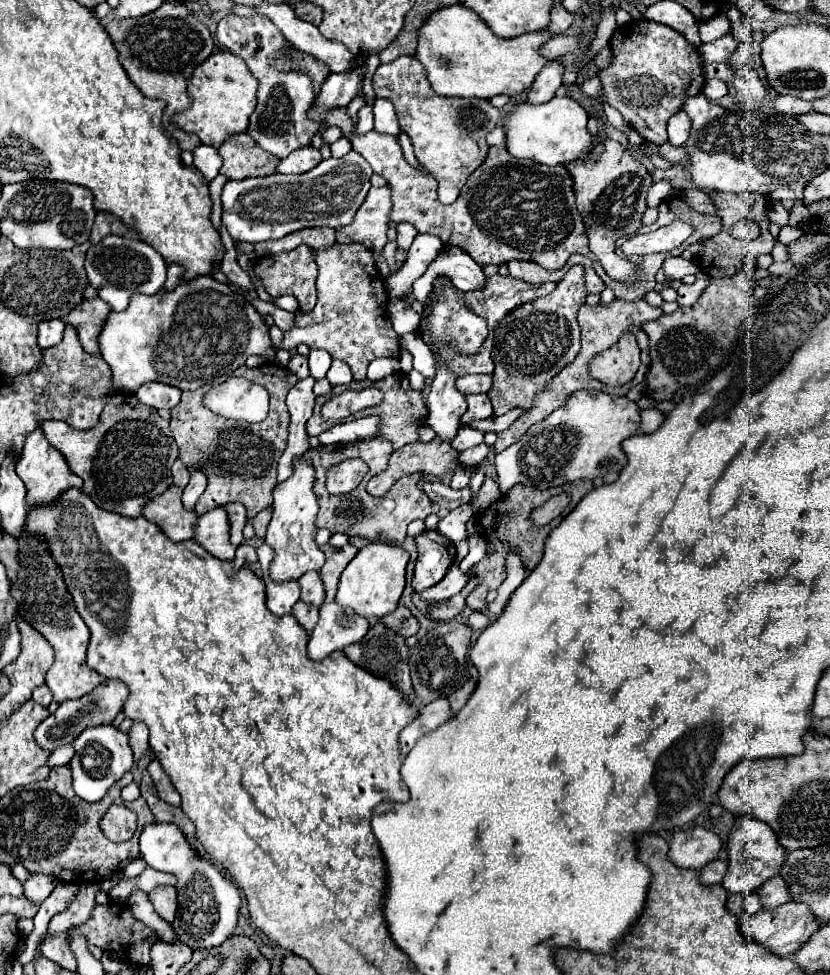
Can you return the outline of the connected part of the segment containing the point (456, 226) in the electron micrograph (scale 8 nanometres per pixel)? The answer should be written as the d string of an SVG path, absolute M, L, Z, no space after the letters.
M340 107L340 111L328 111L328 127L338 127L352 143L352 149L370 163L372 171L386 179L392 189L392 221L408 221L416 225L420 233L432 233L440 237L444 245L454 245L462 251L468 251L468 255L472 255L472 259L480 265L500 265L512 259L528 259L542 265L544 269L558 271L572 253L580 253L592 259L596 273L608 287L614 289L618 299L640 299L640 287L654 289L656 285L654 275L668 255L632 259L640 269L640 281L636 287L628 287L606 275L600 261L588 249L586 229L574 203L572 179L562 165L548 167L534 161L522 163L520 159L514 159L504 147L490 147L488 159L468 177L460 197L452 205L442 205L436 197L436 179L428 177L420 169L410 167L392 135L378 131L358 135L356 123L348 119L346 107Z

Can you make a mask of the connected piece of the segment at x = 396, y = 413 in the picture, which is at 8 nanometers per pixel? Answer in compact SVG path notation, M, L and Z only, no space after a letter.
M402 371L396 373L396 375L388 375L388 377L380 379L380 381L376 381L374 387L378 387L384 393L382 403L362 409L358 413L354 413L352 417L348 417L346 421L354 421L354 419L376 415L376 417L380 417L380 425L382 425L379 436L390 441L393 450L404 447L406 443L416 443L418 441L418 427L426 425L426 415L428 415L426 403L424 403L424 395L410 387L408 375L402 373Z

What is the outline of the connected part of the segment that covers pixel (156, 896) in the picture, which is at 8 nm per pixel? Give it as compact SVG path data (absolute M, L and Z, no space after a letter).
M160 885L156 889L152 889L148 893L148 897L152 899L154 911L160 913L160 917L168 923L174 921L176 915L176 889L172 885Z

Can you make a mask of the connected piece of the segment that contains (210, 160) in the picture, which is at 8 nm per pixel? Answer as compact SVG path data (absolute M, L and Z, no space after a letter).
M198 145L192 151L192 155L194 155L194 167L206 175L206 181L212 181L222 165L222 157L218 155L218 151L210 145Z

